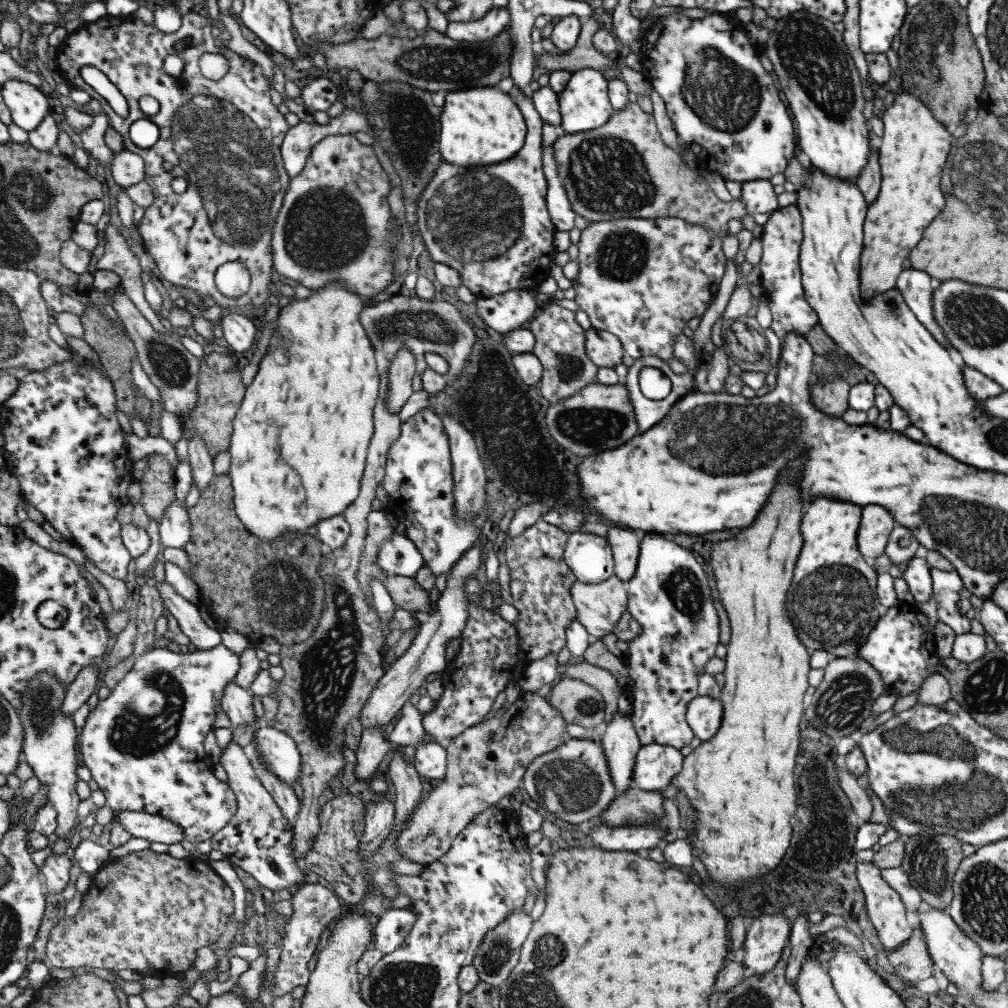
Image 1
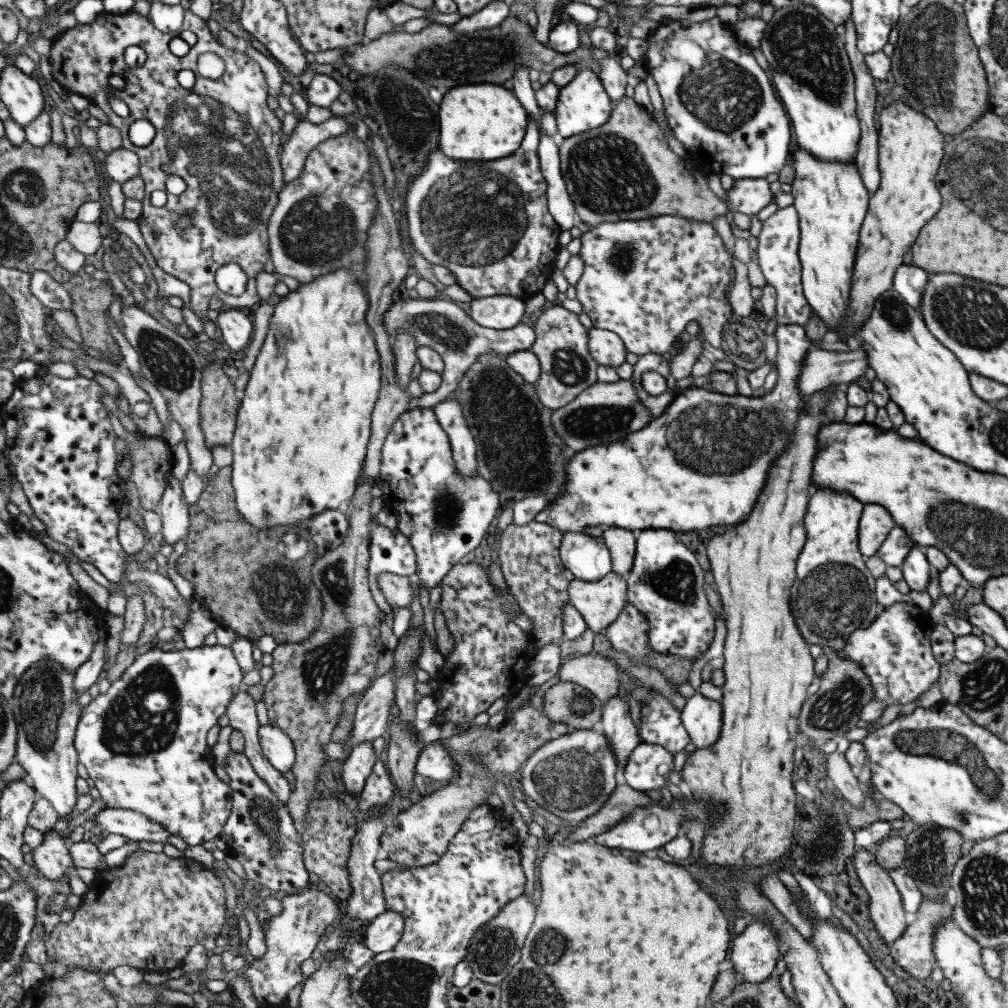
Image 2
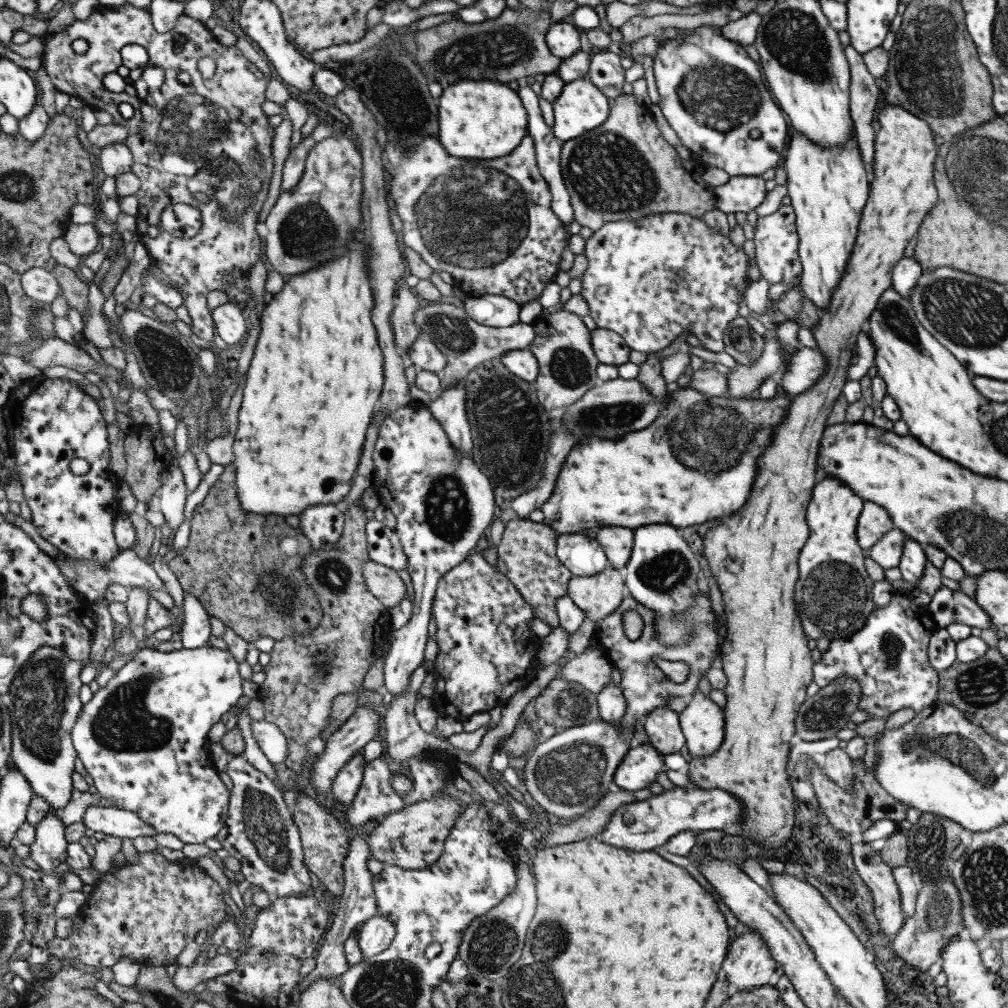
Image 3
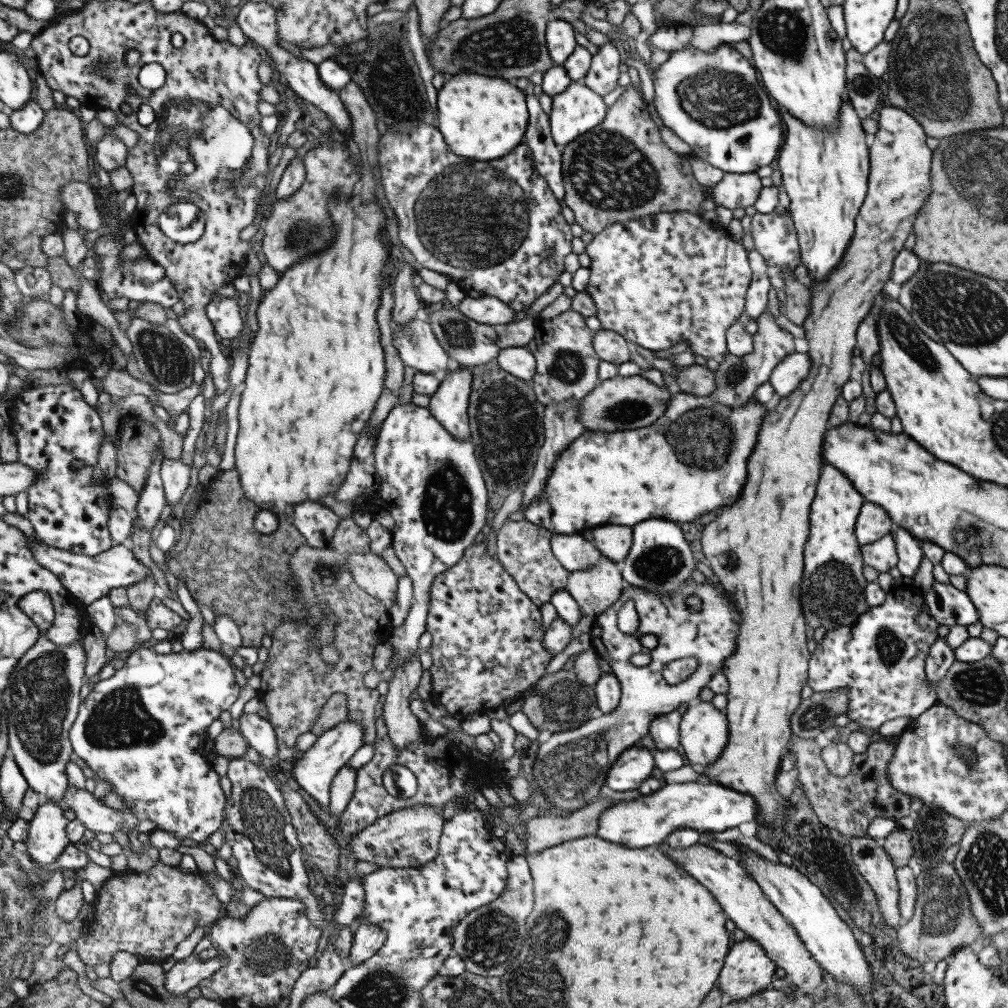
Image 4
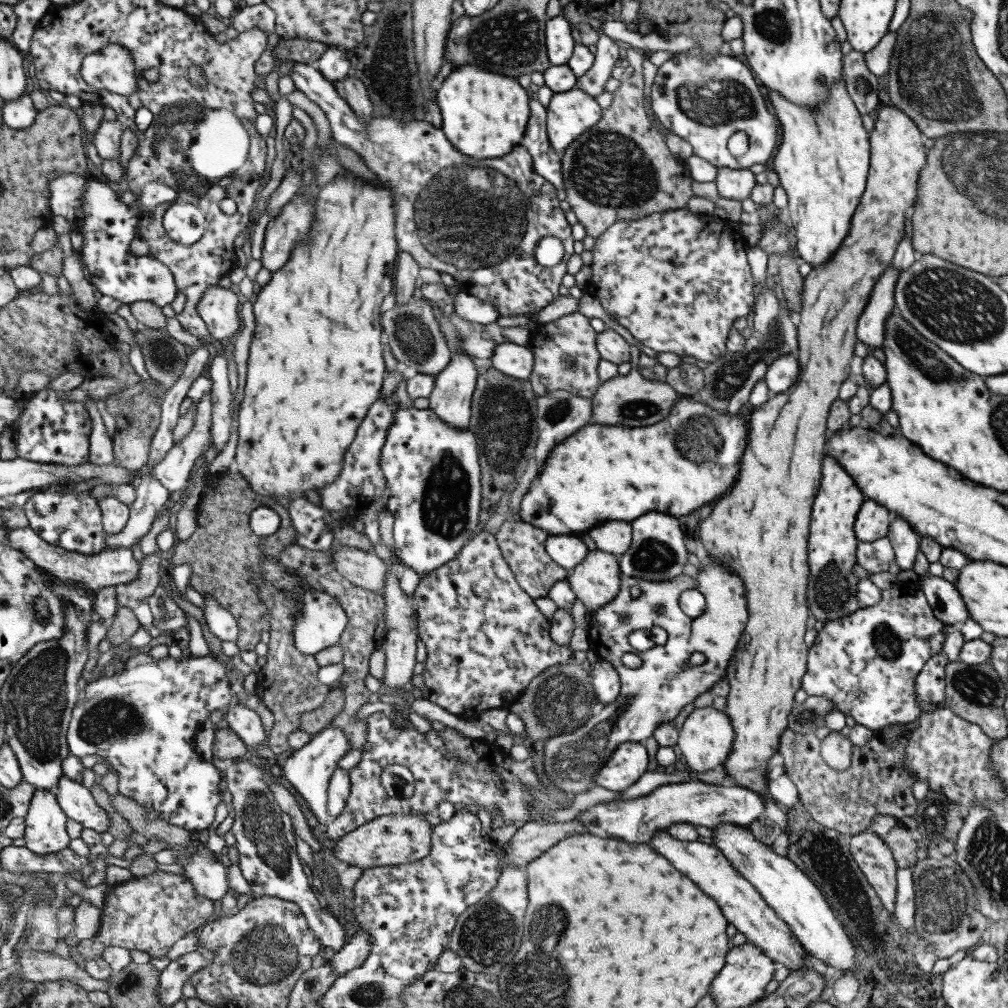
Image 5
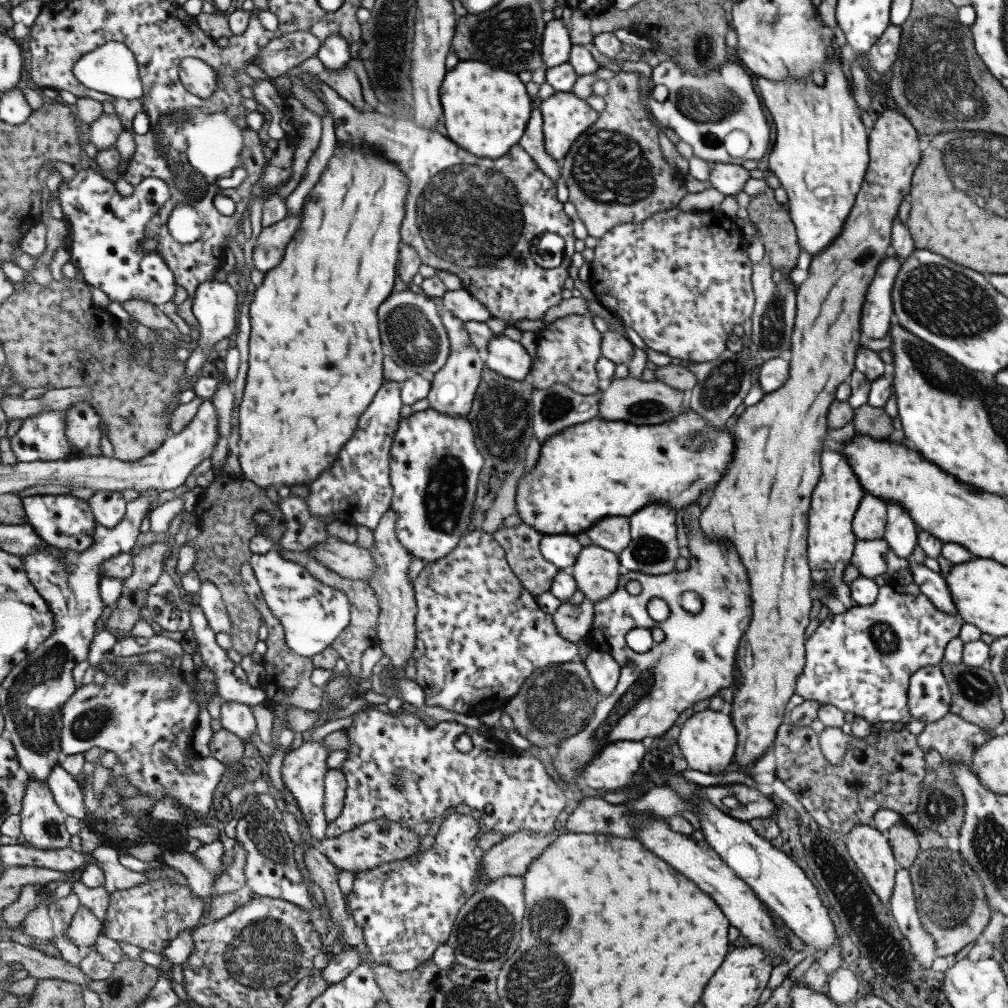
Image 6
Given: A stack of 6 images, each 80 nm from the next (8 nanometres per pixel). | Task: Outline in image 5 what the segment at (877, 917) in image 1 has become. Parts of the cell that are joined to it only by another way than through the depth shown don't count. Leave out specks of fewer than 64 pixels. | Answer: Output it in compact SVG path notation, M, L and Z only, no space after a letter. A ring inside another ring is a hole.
M865 829L856 835L850 835L849 852L875 894L879 896L883 908L891 912L892 918L896 872L899 868L894 863L889 847L874 832Z

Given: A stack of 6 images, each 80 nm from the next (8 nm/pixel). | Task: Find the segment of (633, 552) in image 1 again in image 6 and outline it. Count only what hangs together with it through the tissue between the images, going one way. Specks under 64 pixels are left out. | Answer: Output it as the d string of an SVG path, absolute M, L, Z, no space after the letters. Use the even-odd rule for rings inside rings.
M623 516L603 518L584 533L591 545L615 554L621 553L630 541L629 524Z

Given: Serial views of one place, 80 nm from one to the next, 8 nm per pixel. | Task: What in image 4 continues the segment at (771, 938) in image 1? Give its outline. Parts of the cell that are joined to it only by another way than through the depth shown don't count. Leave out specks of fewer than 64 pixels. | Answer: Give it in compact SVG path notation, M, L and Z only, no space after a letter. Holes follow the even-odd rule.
M752 938L733 942L717 978L717 987L726 998L723 1005L761 993L771 983L775 969L775 963Z

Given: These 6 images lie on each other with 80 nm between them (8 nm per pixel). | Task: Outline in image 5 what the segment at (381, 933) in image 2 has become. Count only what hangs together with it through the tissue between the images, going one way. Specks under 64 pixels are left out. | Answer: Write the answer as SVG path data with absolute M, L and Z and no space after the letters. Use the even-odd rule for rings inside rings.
M357 929L350 941L345 943L330 957L331 969L335 971L337 977L341 977L345 975L345 972L361 966L368 952L368 934Z

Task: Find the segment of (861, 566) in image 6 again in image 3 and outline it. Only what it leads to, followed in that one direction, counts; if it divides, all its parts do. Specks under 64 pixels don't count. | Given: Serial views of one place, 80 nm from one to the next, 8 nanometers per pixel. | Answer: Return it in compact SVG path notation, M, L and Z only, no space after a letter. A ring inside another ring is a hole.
M892 528L881 537L869 550L862 550L864 558L875 561L883 570L896 568L903 550L905 536L897 528Z

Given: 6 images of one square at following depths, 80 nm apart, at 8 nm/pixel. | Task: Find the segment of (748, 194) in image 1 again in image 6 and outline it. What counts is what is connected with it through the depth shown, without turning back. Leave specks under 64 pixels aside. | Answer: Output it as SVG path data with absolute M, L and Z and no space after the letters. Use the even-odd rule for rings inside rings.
M711 162L708 180L711 187L717 189L724 196L733 196L742 190L743 184L749 178L745 168L738 164Z

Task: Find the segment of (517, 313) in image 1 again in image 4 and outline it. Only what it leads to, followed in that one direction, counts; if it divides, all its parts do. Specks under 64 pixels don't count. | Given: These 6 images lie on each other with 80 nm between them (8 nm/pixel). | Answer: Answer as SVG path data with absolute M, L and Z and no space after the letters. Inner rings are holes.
M465 295L457 306L458 311L477 324L507 324L514 318L514 310L493 296L471 298Z

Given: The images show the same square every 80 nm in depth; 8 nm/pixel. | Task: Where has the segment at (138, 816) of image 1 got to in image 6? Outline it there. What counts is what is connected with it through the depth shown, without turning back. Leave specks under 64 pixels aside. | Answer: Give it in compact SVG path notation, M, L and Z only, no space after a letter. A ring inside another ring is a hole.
M60 763L53 768L48 779L48 785L53 791L56 803L68 814L82 818L87 826L90 821L85 806L85 793L77 778L73 777Z

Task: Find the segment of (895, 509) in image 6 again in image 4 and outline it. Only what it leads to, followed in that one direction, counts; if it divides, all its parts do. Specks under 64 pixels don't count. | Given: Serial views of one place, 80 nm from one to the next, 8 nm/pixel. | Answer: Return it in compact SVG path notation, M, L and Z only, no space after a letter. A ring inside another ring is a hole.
M893 526L889 534L893 537L895 551L897 551L897 570L902 576L912 577L923 560L920 540L897 526Z

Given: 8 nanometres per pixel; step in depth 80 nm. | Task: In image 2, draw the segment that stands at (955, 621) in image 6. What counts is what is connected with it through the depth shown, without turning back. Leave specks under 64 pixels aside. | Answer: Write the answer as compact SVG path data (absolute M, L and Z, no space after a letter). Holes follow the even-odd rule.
M894 602L891 606L884 609L875 617L870 626L853 631L849 638L845 640L842 650L834 649L841 659L849 662L856 662L858 667L865 673L872 686L872 698L881 700L886 706L891 704L909 704L917 700L936 680L940 664L935 662L930 651L930 641L928 638L933 631L934 624L929 620L929 614L925 613L917 606L905 602Z

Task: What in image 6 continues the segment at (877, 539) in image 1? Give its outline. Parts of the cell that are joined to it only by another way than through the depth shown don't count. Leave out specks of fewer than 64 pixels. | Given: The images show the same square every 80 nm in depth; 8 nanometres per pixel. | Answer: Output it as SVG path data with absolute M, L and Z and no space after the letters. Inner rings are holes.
M865 492L853 514L851 531L859 540L881 539L885 530L886 516L886 504Z

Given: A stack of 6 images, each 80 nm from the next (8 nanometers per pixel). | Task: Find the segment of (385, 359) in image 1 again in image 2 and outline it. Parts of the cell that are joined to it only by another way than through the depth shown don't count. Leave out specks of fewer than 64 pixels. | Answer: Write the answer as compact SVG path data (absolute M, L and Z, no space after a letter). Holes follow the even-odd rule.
M401 297L397 301L392 301L390 307L382 312L382 325L388 332L391 340L398 333L399 329L406 330L416 342L416 346L428 346L439 353L444 362L444 369L440 372L440 385L433 392L424 392L419 398L410 397L406 404L406 410L429 409L447 398L453 392L465 371L472 366L484 352L492 350L497 354L511 354L517 351L527 351L534 341L534 330L524 325L522 322L513 328L503 330L493 330L484 326L479 326L465 312L465 307L454 301L431 300L431 299L409 299Z

